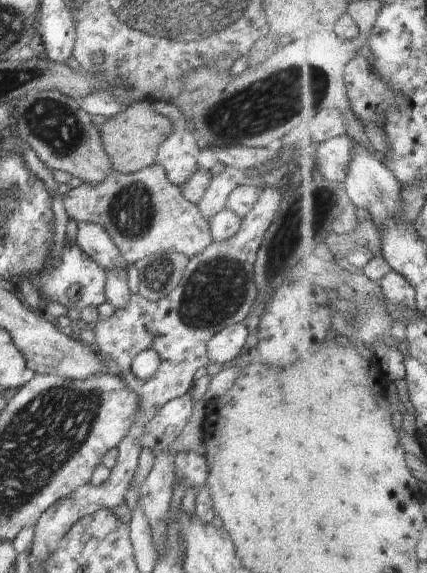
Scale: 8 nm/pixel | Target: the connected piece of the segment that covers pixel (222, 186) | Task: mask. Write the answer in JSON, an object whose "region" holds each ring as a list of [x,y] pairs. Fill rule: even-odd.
{"region":[[[226,168],[226,170],[211,179],[202,200],[196,204],[208,222],[215,214],[225,208],[228,195],[237,186],[232,180],[232,175],[233,171]]]}

